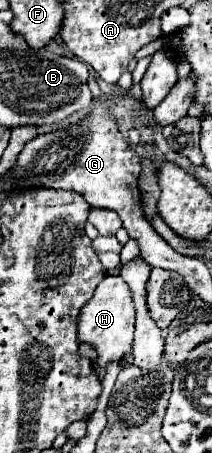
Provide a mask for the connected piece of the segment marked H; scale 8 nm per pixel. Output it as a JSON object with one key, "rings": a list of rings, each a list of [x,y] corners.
{"rings":[[[105,277],[99,287],[95,289],[93,299],[83,307],[79,315],[79,339],[83,343],[95,345],[99,359],[93,363],[95,373],[99,379],[105,377],[105,365],[111,359],[123,359],[131,353],[133,343],[133,329],[135,329],[135,307],[133,307],[133,295],[127,287],[127,283],[121,277]]]}

